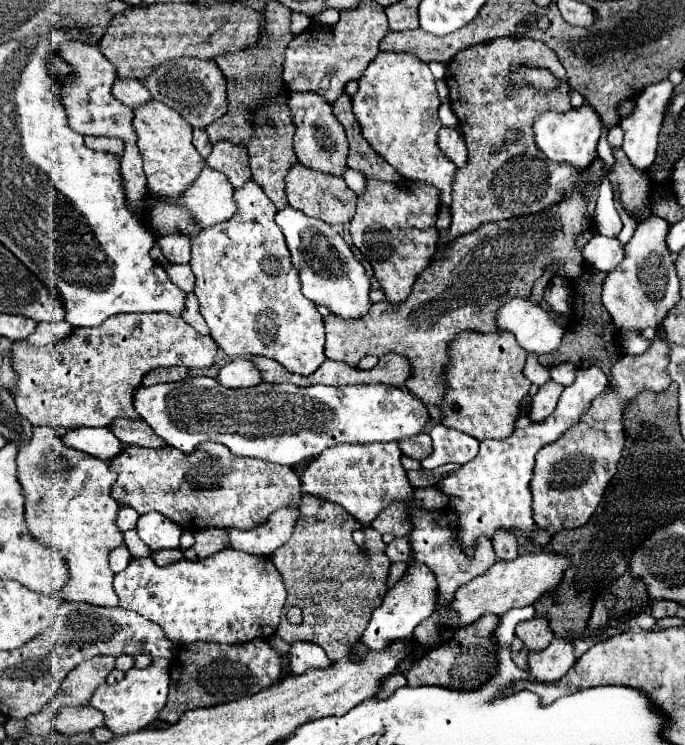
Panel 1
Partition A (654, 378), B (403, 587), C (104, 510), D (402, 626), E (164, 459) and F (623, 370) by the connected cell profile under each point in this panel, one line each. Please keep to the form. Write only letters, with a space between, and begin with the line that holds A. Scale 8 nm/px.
A F
B D
C
E

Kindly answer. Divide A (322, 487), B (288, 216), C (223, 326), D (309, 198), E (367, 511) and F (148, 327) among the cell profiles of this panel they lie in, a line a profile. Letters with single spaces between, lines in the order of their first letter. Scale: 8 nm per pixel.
A E
B
C
D
F

